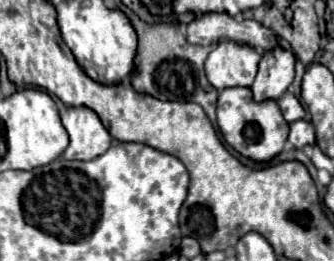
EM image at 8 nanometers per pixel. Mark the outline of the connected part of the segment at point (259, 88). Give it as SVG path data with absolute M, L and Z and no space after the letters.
M277 47L273 51L263 53L259 63L259 73L255 83L251 85L255 101L277 101L295 77L295 57L293 53Z

